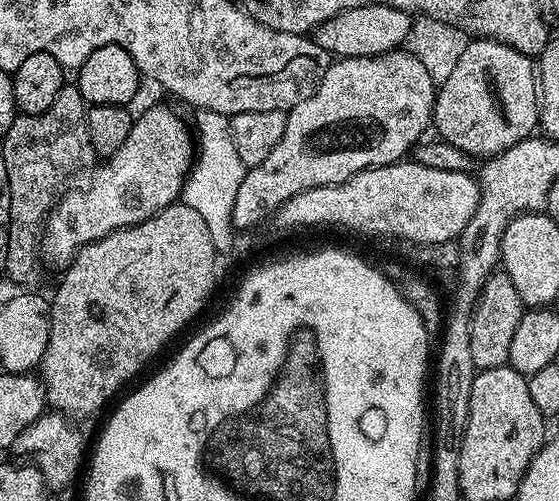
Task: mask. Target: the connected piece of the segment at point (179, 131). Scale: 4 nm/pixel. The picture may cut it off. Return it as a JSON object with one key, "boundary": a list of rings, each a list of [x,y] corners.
{"boundary":[[[149,108],[142,116],[138,115],[131,126],[131,134],[127,134],[127,142],[123,142],[123,146],[119,146],[119,150],[108,156],[101,165],[98,163],[90,167],[87,172],[89,177],[78,188],[71,189],[69,193],[66,191],[45,217],[39,249],[44,263],[46,260],[51,267],[64,270],[84,244],[90,244],[115,230],[129,228],[159,214],[180,197],[181,187],[193,169],[194,159],[194,133],[190,125],[188,128],[171,109]]]}

